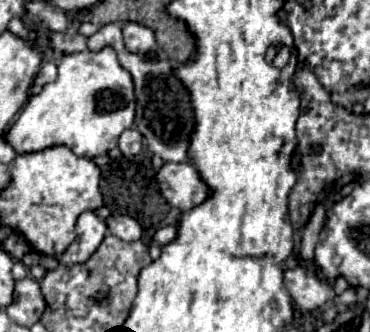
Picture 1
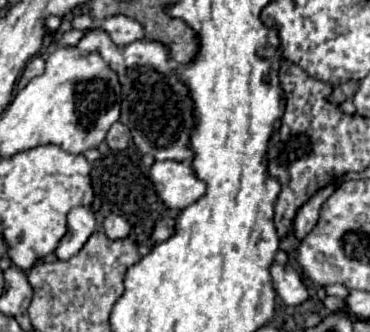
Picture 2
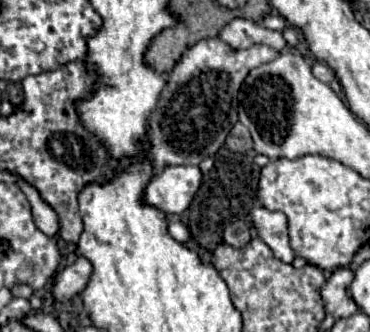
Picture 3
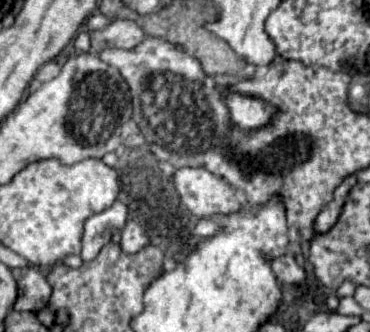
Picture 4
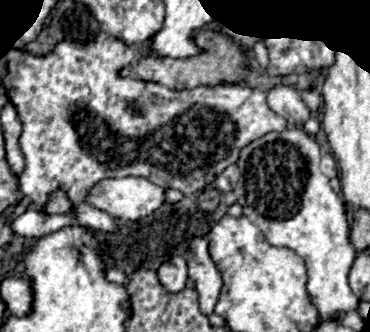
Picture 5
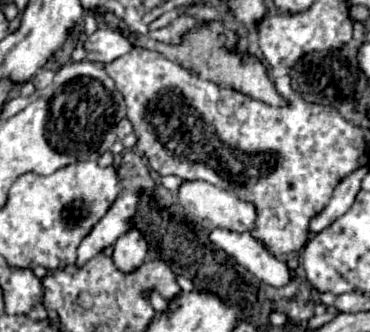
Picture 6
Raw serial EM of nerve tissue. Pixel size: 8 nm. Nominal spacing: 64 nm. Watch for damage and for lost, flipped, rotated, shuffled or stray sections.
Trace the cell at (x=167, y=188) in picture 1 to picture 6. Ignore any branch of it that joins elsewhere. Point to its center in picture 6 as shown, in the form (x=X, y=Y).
(x=208, y=207)

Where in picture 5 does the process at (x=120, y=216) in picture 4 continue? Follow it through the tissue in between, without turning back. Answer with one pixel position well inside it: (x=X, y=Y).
(x=202, y=270)

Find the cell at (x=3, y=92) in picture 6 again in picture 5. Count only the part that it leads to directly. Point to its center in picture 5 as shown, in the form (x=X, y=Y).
(x=364, y=232)

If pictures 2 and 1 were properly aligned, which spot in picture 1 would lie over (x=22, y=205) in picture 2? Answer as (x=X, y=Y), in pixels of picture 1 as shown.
(x=36, y=210)

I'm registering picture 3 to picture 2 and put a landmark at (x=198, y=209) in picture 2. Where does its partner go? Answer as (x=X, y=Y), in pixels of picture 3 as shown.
(x=157, y=212)

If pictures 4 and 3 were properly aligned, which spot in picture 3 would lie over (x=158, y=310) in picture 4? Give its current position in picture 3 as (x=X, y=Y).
(x=211, y=310)

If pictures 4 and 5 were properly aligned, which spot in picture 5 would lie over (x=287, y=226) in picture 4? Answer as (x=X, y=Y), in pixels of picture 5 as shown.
(x=47, y=188)

